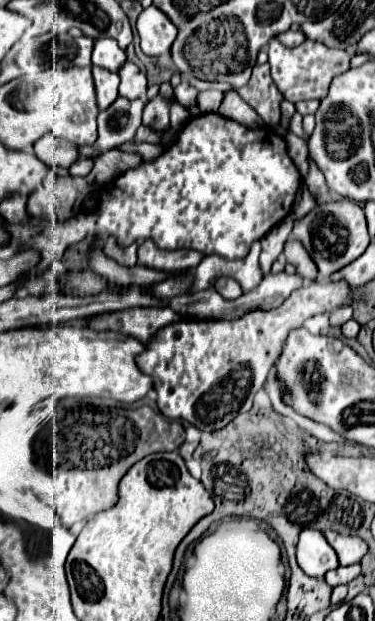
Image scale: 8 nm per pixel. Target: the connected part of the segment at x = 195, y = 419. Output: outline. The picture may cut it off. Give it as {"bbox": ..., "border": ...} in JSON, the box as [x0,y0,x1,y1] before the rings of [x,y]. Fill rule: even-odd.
{"bbox":[137,283,349,431],"border":[[[305,283],[301,289],[291,293],[283,301],[281,307],[273,311],[251,311],[235,321],[179,321],[163,327],[155,339],[147,343],[147,349],[137,357],[137,365],[143,373],[155,377],[157,391],[157,407],[169,419],[185,419],[201,431],[217,431],[223,429],[235,415],[247,413],[253,405],[255,393],[263,387],[269,369],[277,363],[281,355],[283,341],[291,329],[303,325],[305,319],[317,313],[329,313],[337,307],[349,303],[349,287],[347,283]]]}

